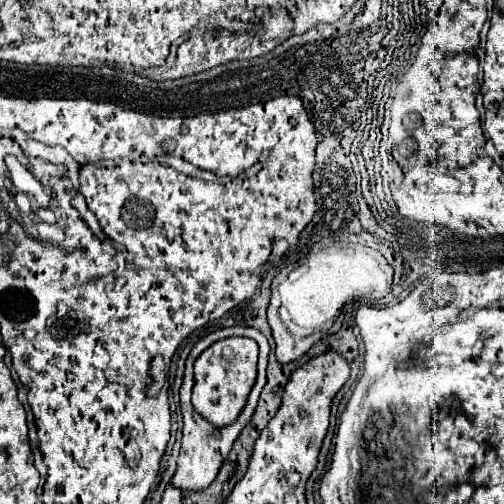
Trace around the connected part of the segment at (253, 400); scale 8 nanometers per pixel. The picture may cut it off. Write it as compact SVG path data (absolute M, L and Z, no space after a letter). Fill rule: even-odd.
M225 327L225 329L217 329L205 337L201 337L195 347L191 349L187 361L185 361L185 377L183 377L183 385L179 389L179 401L181 401L181 413L183 413L183 443L181 443L181 453L179 453L179 459L177 459L177 471L171 479L171 483L179 489L183 489L183 493L189 493L189 491L199 491L199 489L205 489L207 485L211 485L211 481L217 477L219 473L219 467L223 465L227 453L231 451L231 445L233 441L237 439L237 435L241 433L243 425L247 425L247 421L251 419L251 413L255 411L255 405L257 405L257 399L259 399L259 393L265 385L265 367L267 367L267 355L269 355L269 343L265 339L265 335L255 329L255 327ZM229 335L243 335L243 337L251 337L257 341L259 345L259 375L257 375L257 383L253 385L249 397L247 397L247 405L243 407L243 411L239 413L239 417L227 425L227 427L215 427L211 425L207 419L203 419L191 405L191 389L193 389L193 361L201 355L201 351L205 351L211 343L223 339L223 337L229 337Z

